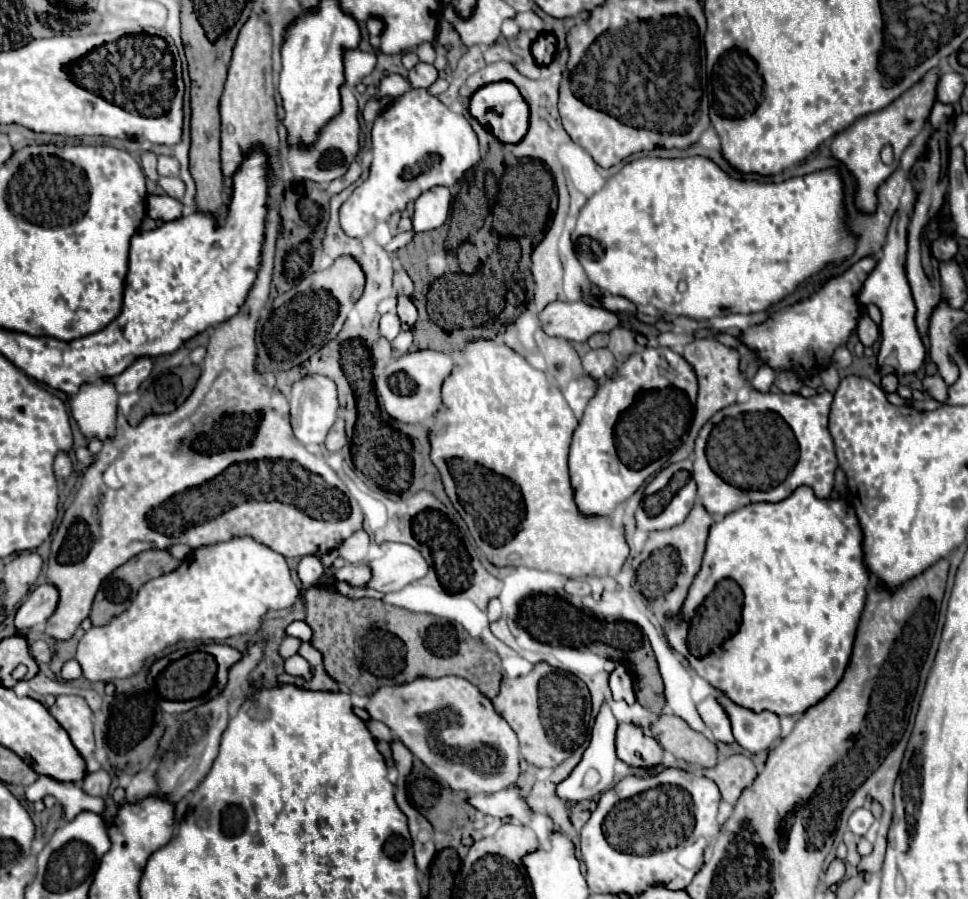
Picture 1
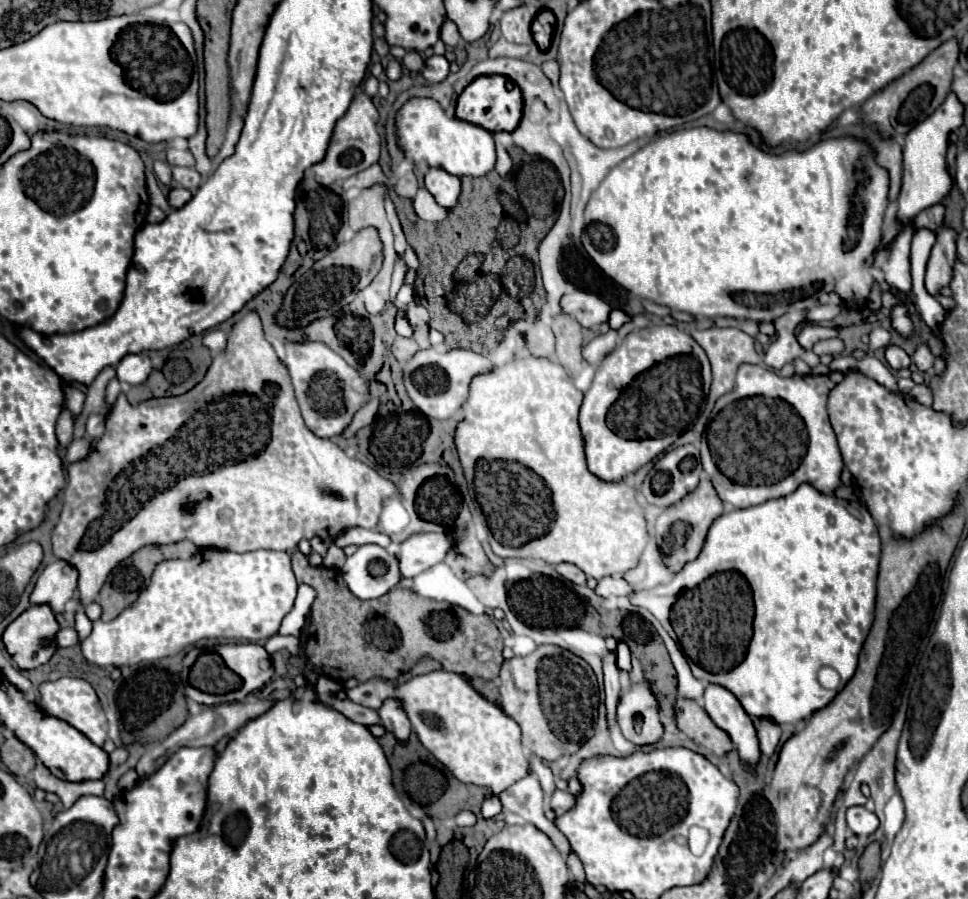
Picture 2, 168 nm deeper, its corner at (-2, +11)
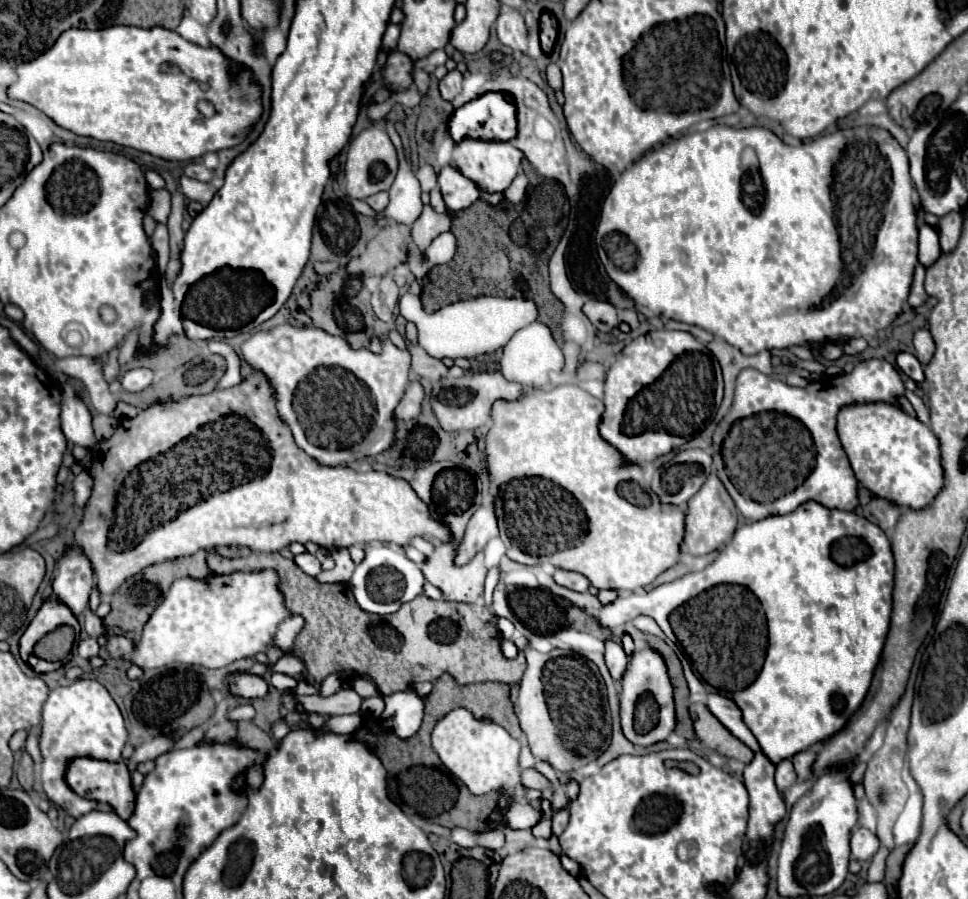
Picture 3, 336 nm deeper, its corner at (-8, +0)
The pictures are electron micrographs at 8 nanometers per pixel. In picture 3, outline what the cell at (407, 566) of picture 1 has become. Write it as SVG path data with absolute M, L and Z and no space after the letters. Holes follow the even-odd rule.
M493 503L481 505L479 511L471 517L463 539L455 547L455 565L469 563L475 557L475 553L479 553L497 535L499 535L499 529L497 529Z

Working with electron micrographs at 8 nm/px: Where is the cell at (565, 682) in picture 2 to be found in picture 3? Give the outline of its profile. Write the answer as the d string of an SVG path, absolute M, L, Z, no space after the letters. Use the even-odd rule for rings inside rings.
M527 649L525 655L527 669L523 679L511 687L511 701L535 759L549 763L561 773L569 773L597 759L597 749L605 751L611 741L607 689L597 665L563 649L549 653Z

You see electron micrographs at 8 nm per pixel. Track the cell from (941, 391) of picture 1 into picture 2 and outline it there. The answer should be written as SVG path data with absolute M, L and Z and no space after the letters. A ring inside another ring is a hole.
M927 344L917 346L917 350L915 350L915 354L913 354L913 362L917 364L917 368L919 368L921 372L927 372L927 370L933 366L933 360L935 360L935 356L931 354L931 350L929 350Z

